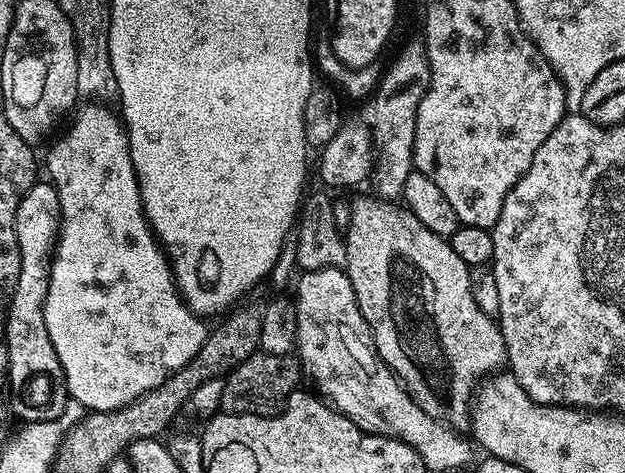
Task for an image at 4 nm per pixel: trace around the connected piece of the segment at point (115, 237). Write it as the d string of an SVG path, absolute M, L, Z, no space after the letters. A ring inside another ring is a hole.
M87 105L83 111L76 112L77 120L69 127L69 132L54 145L49 151L49 175L57 189L57 195L61 199L59 212L59 234L53 252L53 261L49 265L49 288L47 289L47 301L45 302L45 320L47 321L47 333L51 333L51 345L55 345L55 353L59 357L59 365L63 365L65 384L69 390L69 398L82 403L90 412L117 411L120 407L126 407L134 403L139 397L143 397L149 391L153 391L171 373L183 369L195 353L205 344L207 334L206 320L196 315L190 307L186 307L181 292L177 289L177 281L173 278L173 268L169 266L169 260L153 229L145 219L145 212L141 209L141 190L135 177L135 169L129 152L129 134L125 132L124 122L116 114L104 111L104 106Z

